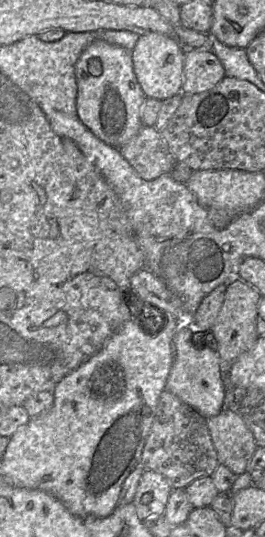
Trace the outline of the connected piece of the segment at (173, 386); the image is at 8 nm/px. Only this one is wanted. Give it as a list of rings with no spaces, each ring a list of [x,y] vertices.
[[[192,317],[184,320],[174,336],[175,359],[165,389],[208,419],[224,410],[226,397],[224,365],[217,352],[215,340],[205,348],[196,348],[193,345],[192,336],[198,331],[191,323]]]

